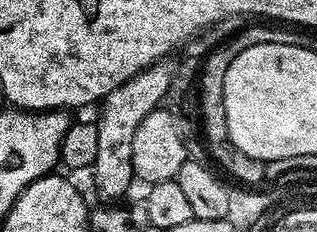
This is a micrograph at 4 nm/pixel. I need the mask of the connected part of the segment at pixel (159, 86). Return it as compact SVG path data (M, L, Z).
M163 59L157 65L149 65L132 79L120 83L116 91L109 93L100 102L102 114L96 117L100 136L96 139L96 159L92 166L92 174L94 173L94 189L102 196L103 202L121 202L121 197L129 191L130 184L135 184L132 143L136 140L136 131L140 123L144 123L145 117L166 100L166 92L175 71L175 66L169 65L170 63L169 60Z

